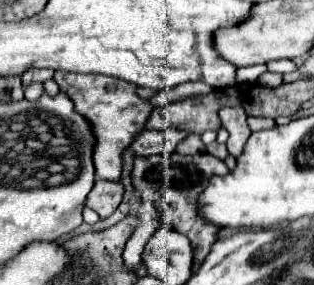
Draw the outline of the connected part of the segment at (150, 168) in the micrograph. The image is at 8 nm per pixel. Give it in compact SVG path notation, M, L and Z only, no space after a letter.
M171 153L167 157L147 157L147 165L143 165L143 171L139 173L139 185L135 185L141 201L153 201L157 213L163 215L165 221L177 227L179 233L185 233L195 249L195 263L197 267L201 261L209 255L211 245L217 241L215 233L217 227L203 225L203 221L197 215L197 195L205 189L209 183L211 175L227 175L227 165L217 159L215 155L209 153L199 153L199 155L181 155L181 153Z

